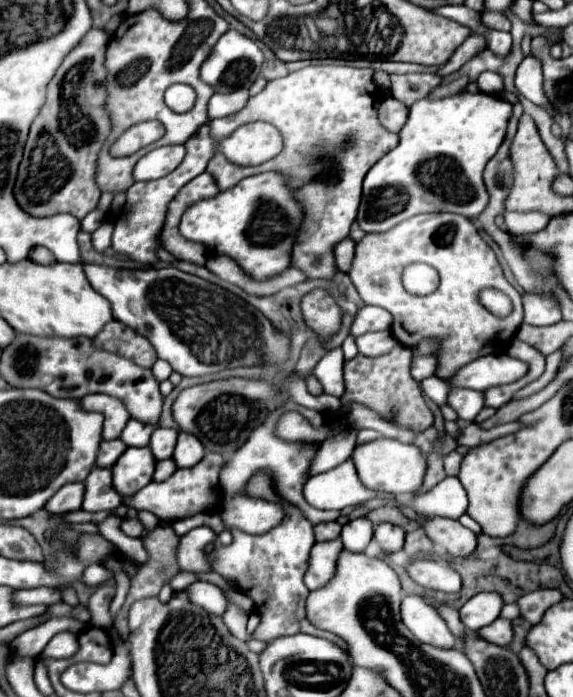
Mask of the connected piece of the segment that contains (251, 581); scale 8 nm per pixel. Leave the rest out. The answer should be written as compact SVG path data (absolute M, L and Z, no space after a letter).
M286 502L282 504L282 508L286 510L282 522L274 530L262 536L252 536L236 528L232 534L234 542L230 546L216 548L216 554L218 554L216 572L232 578L238 584L238 588L254 600L256 612L264 616L260 626L254 632L258 640L272 642L278 636L310 634L310 636L338 642L346 650L346 644L338 636L318 630L306 618L304 598L308 596L308 588L304 586L304 564L308 562L308 552L316 540L312 532L312 522L300 512L300 508Z

